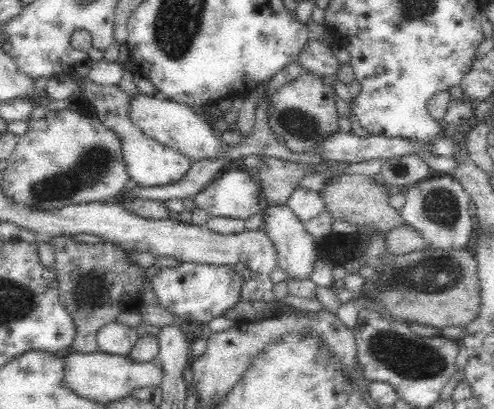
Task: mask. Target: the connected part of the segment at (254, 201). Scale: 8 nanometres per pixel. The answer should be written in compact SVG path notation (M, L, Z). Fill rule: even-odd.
M227 170L214 178L203 190L192 196L196 206L212 217L248 219L262 211L258 181L248 170Z

